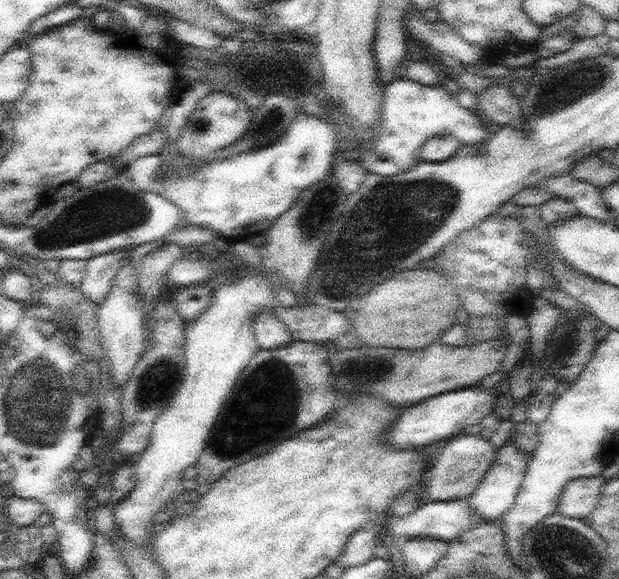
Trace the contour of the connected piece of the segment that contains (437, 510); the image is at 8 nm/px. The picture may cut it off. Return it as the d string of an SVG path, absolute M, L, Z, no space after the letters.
M461 498L447 502L427 502L427 504L421 504L409 517L395 518L395 516L390 516L386 525L391 536L394 535L398 542L408 541L411 538L417 538L417 536L427 536L427 538L437 538L437 540L443 540L443 542L451 542L467 530L483 523L483 520L479 520L475 510L471 508L469 500L470 498Z

